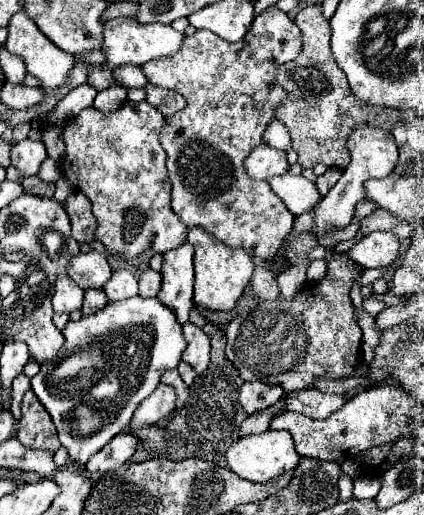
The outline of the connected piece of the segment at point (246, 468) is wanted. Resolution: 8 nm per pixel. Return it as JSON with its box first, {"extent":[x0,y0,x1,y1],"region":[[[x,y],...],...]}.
{"extent":[226,431,300,481],"region":[[[264,431],[264,433],[254,433],[254,435],[246,435],[236,439],[228,451],[226,451],[226,459],[228,459],[228,467],[238,475],[244,477],[246,481],[270,481],[290,469],[294,469],[300,461],[300,455],[294,449],[294,441],[292,435],[288,431]]]}

